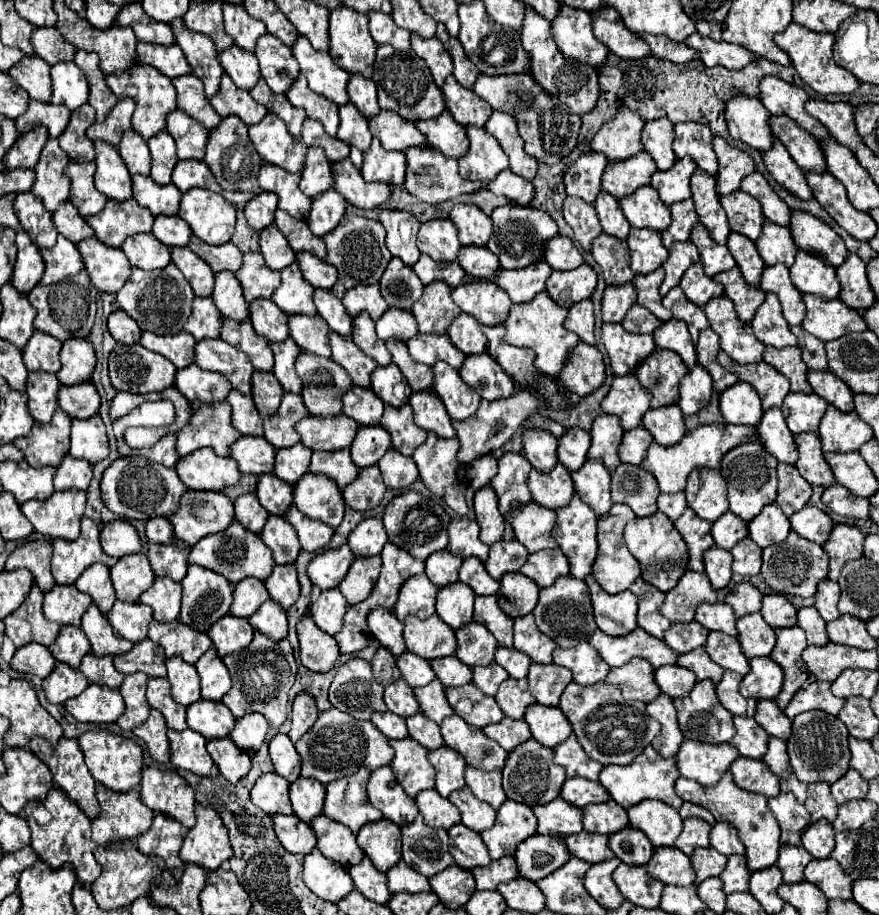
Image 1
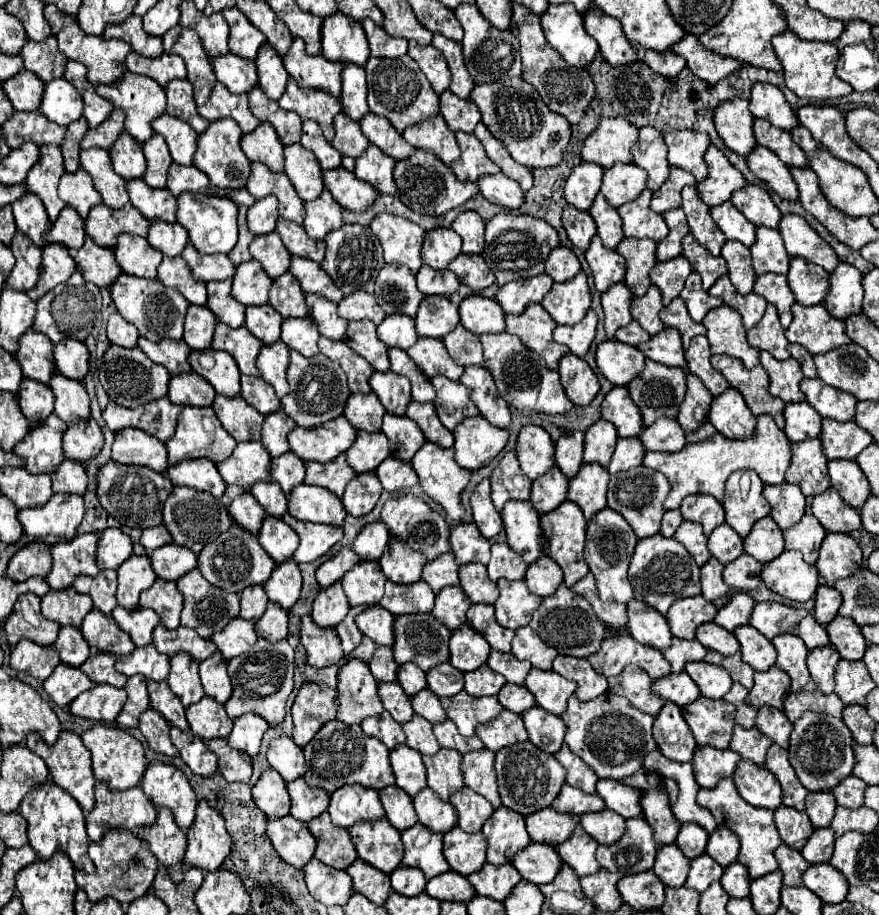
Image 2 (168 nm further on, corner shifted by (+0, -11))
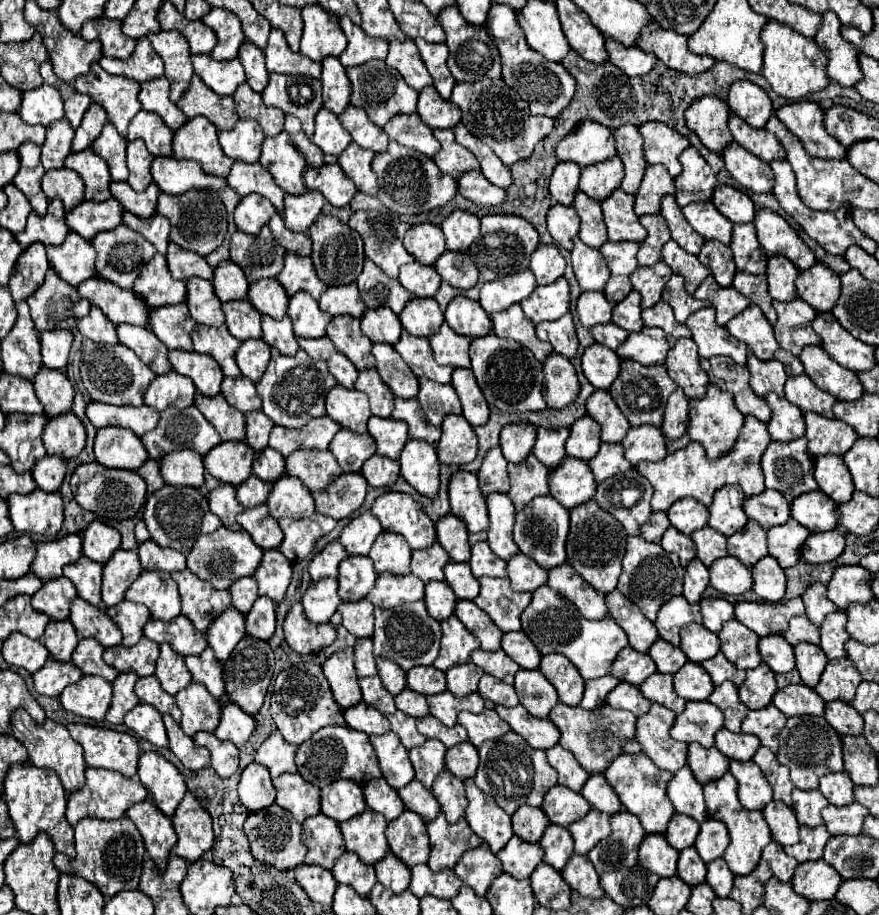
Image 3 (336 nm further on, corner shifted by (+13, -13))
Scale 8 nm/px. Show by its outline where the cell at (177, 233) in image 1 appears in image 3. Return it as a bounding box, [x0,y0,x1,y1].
[122,212,170,254]

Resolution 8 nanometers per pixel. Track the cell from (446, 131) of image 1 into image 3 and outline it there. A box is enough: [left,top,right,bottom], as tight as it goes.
[384,114,440,156]

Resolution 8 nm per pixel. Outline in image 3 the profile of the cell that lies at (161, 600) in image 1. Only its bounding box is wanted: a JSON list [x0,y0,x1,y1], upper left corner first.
[126,572,180,622]

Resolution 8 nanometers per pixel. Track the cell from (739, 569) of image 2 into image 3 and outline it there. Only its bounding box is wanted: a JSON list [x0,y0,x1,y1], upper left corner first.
[710,556,752,594]

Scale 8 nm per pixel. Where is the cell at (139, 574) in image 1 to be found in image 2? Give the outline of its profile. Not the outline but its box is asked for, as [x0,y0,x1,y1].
[117,556,157,610]

